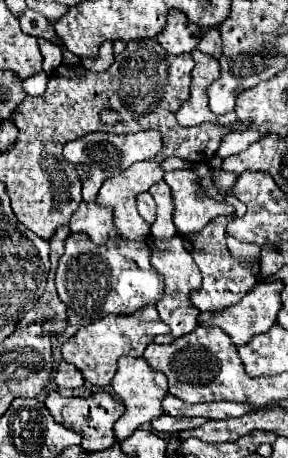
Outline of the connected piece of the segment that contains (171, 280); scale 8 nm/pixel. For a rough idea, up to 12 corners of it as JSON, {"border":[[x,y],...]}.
{"border":[[149,236],[151,264],[165,278],[155,306],[171,328],[157,336],[169,344],[199,326],[189,294],[201,272],[181,236]]}

